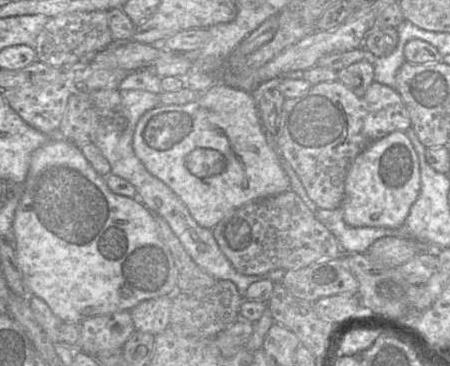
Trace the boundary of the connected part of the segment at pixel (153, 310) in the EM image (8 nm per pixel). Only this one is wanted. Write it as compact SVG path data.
M164 296L145 300L129 312L135 331L154 336L167 329L173 296Z

